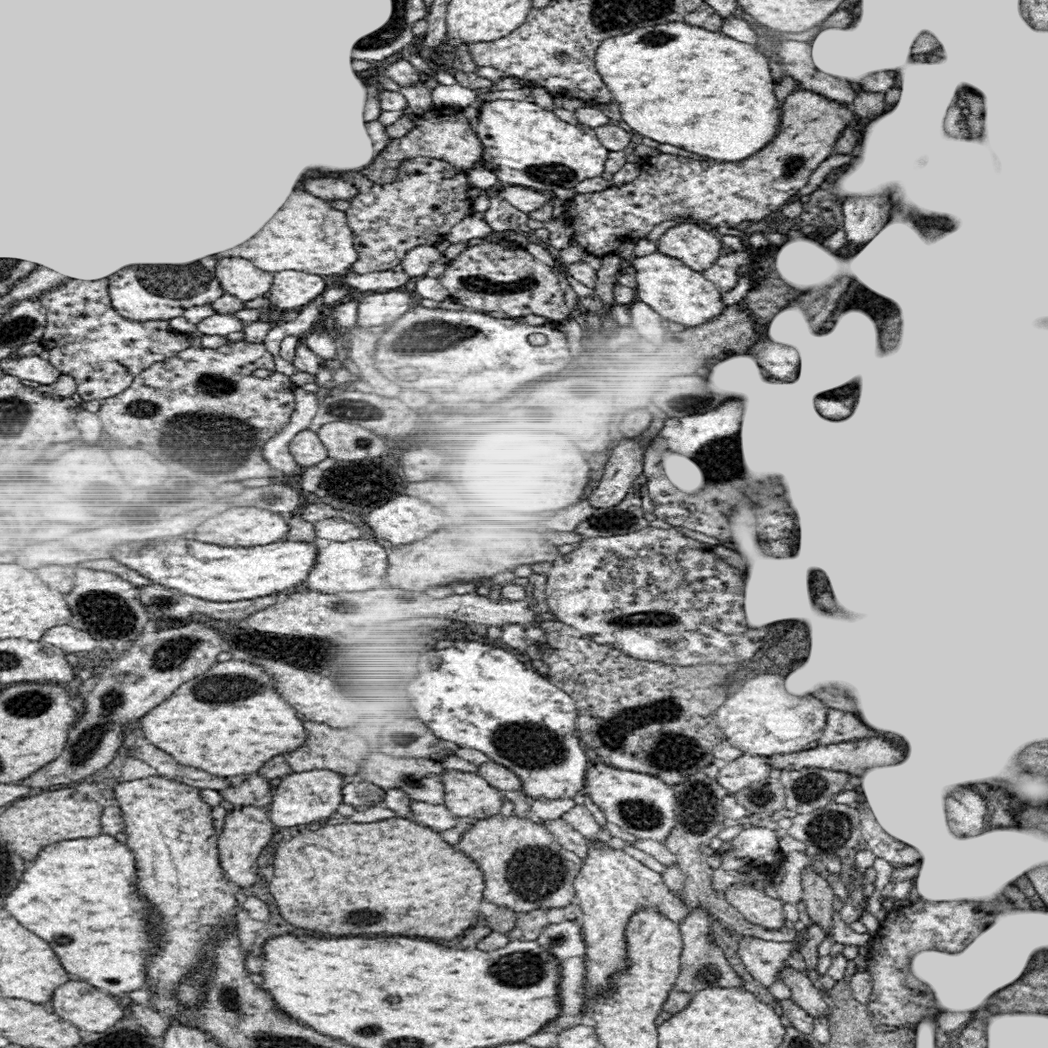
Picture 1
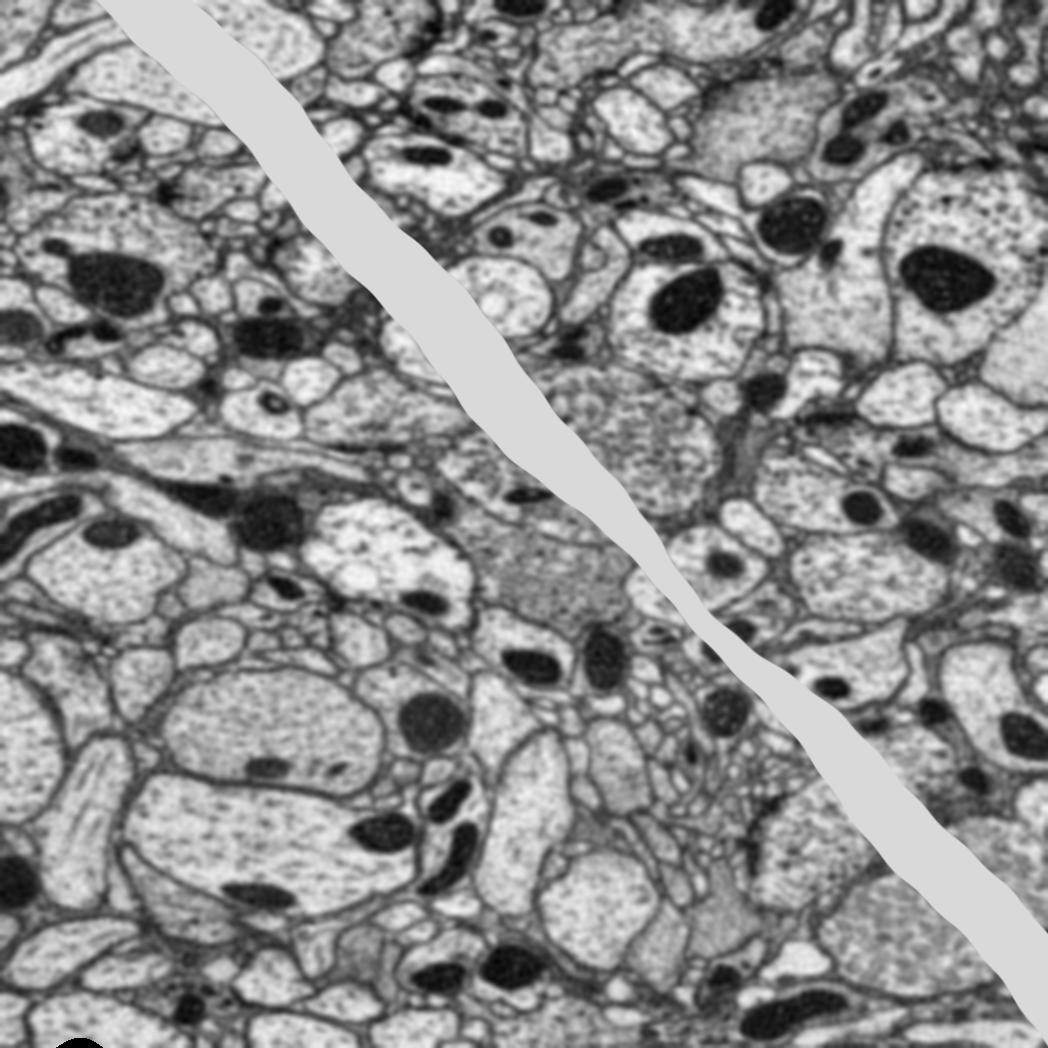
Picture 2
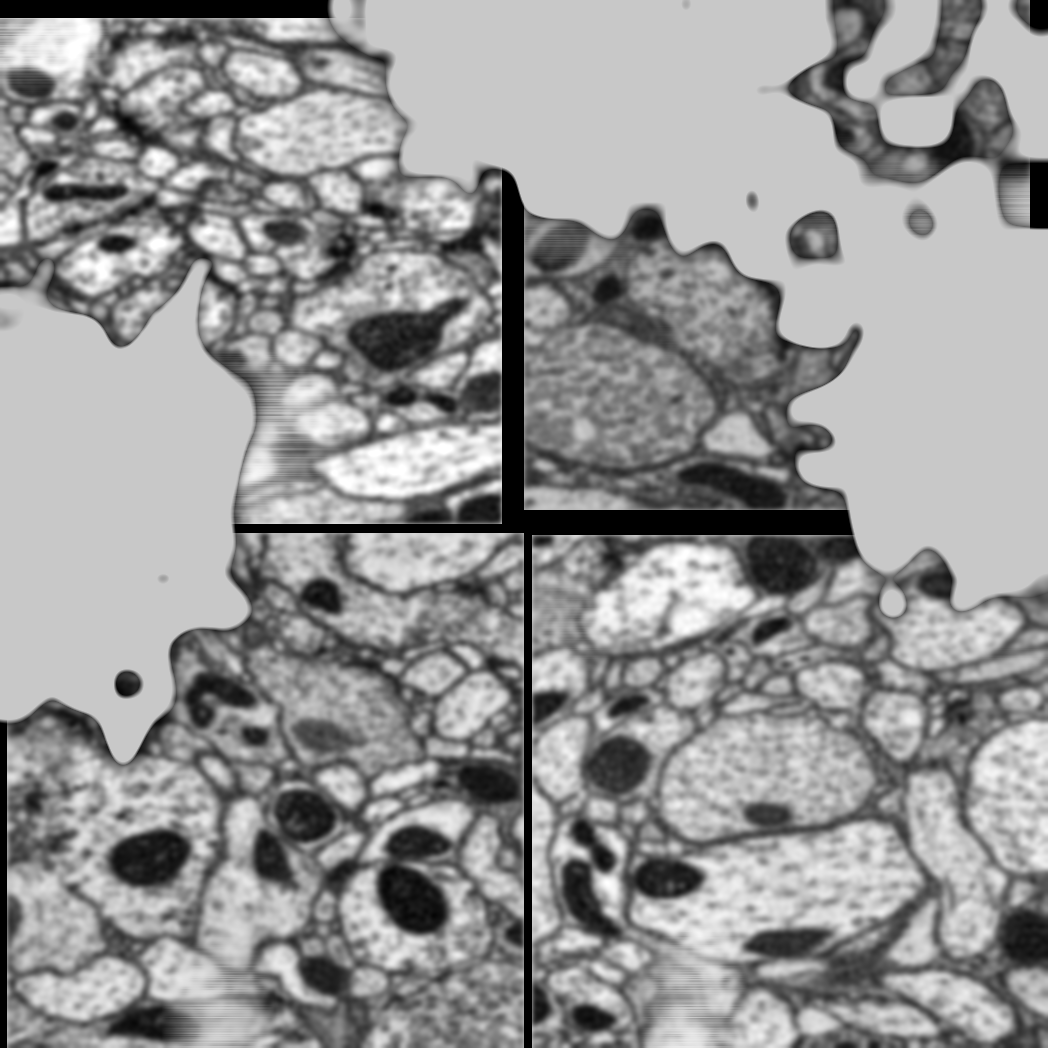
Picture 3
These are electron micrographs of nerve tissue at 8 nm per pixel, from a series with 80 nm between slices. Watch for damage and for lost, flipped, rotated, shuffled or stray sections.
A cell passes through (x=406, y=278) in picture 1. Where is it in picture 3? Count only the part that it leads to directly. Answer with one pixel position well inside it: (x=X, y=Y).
(x=190, y=178)

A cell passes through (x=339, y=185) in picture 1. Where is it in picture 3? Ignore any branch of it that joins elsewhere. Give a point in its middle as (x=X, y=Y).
(x=209, y=104)

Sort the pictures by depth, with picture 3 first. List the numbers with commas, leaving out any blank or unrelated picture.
3, 2, 1

